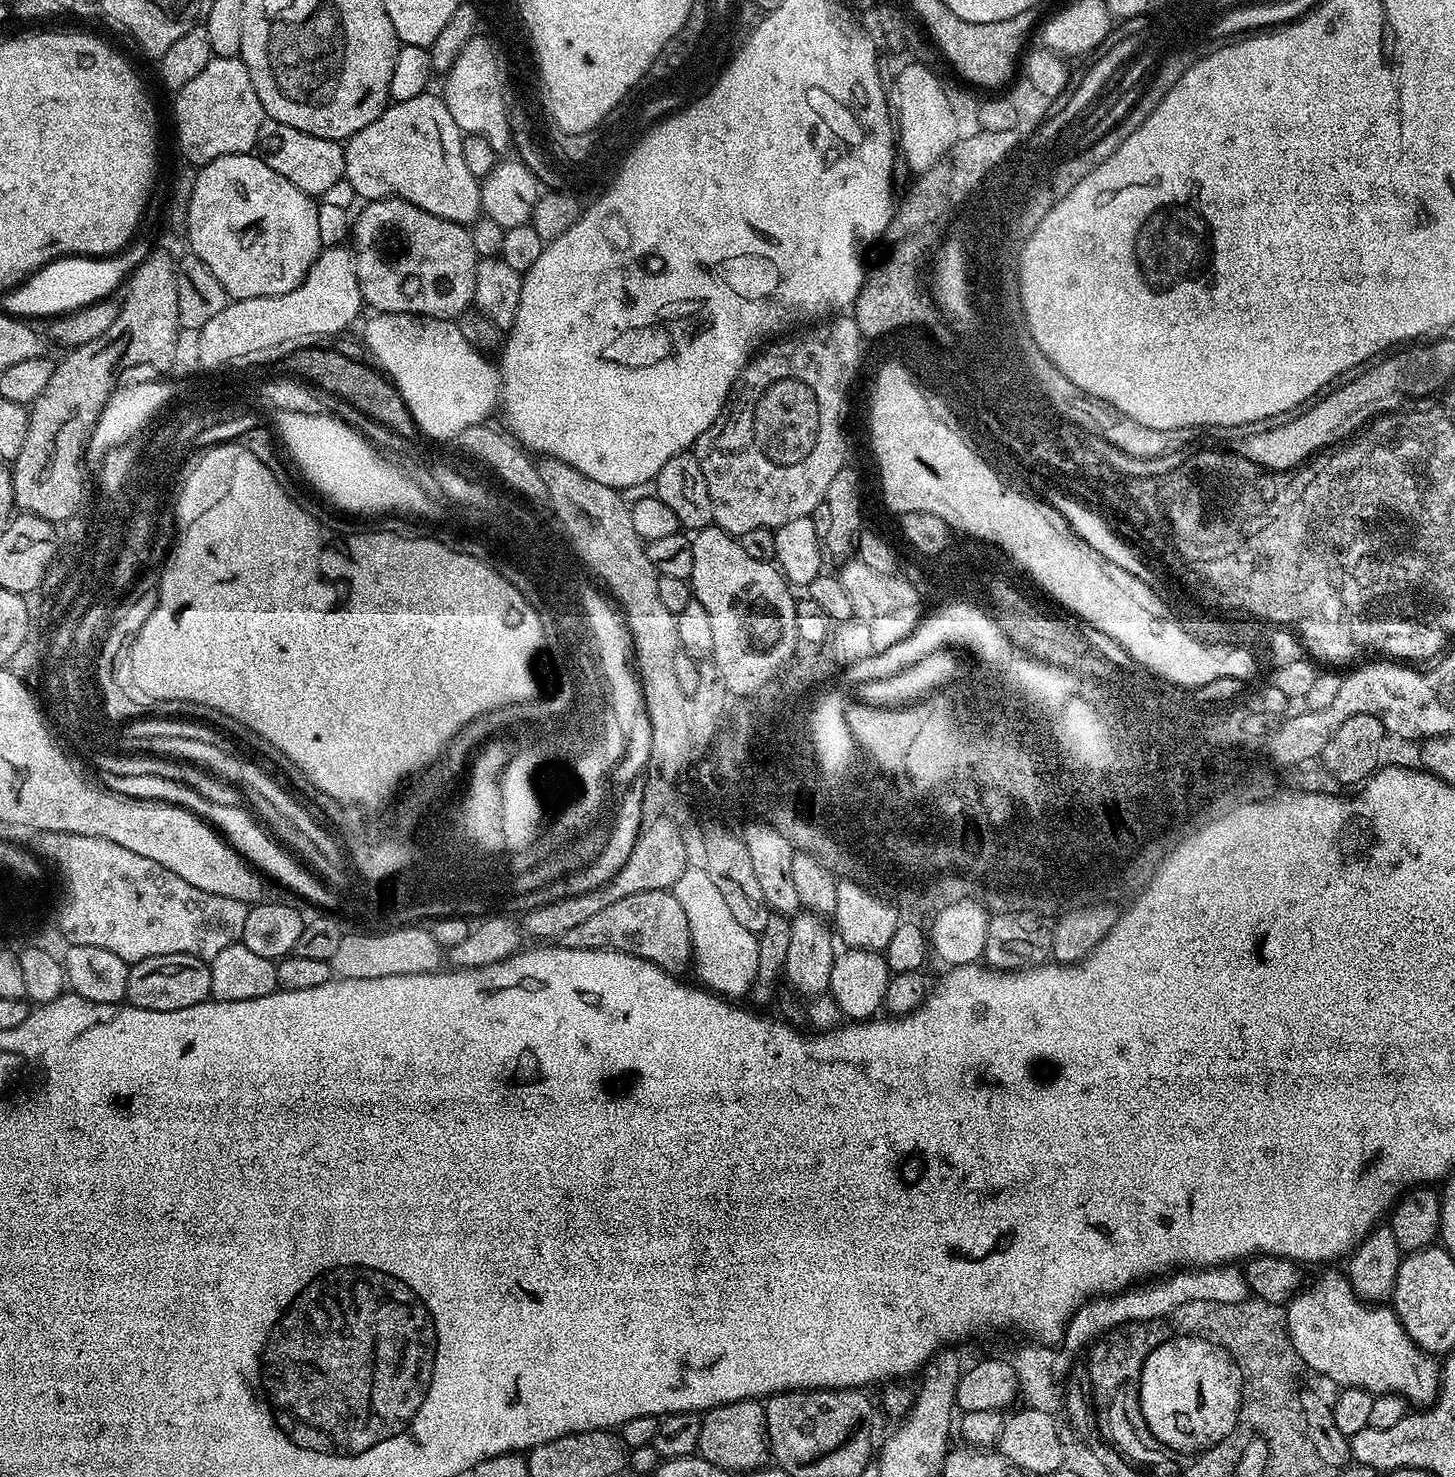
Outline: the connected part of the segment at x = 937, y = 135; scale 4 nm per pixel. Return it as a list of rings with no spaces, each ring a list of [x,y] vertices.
[[[908,64],[896,76],[894,93],[900,101],[899,117],[895,127],[898,129],[898,148],[902,160],[913,168],[913,173],[928,172],[942,159],[944,148],[952,140],[952,116],[941,96],[940,88],[929,76],[931,67]]]

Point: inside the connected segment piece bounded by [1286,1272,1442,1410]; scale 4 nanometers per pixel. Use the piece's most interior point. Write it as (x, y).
(1340, 1337)

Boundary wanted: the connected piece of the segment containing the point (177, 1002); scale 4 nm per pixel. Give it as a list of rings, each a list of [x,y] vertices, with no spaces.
[[[158,954],[158,958],[146,958],[131,965],[126,978],[126,1000],[142,1010],[186,1010],[186,1006],[198,1006],[209,999],[210,964],[190,954]]]

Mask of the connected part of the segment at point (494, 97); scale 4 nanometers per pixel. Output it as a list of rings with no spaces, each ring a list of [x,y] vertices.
[[[482,34],[471,36],[443,78],[442,99],[461,133],[486,138],[496,153],[503,153],[504,147],[508,148],[510,144],[505,81],[502,79],[502,65],[496,61],[491,42]]]

